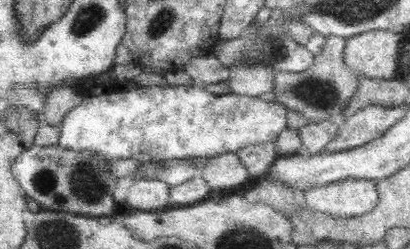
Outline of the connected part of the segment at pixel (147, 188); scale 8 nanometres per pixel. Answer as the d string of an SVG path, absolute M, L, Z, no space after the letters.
M136 179L125 203L130 210L159 211L169 207L170 186L159 179Z

